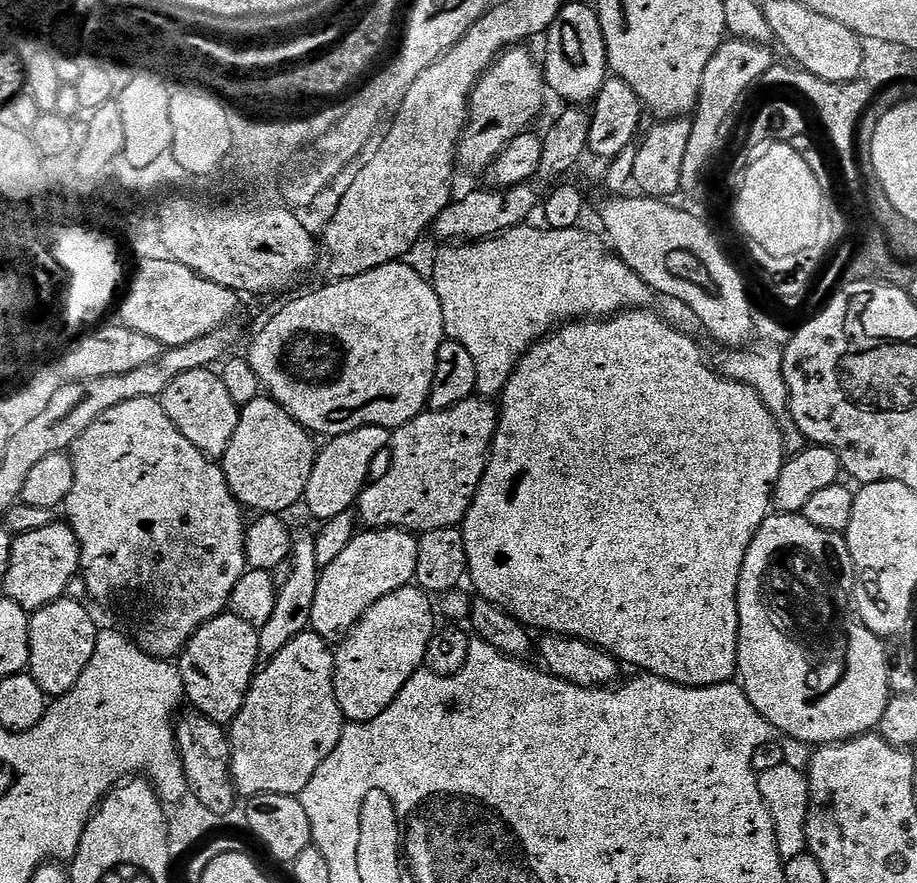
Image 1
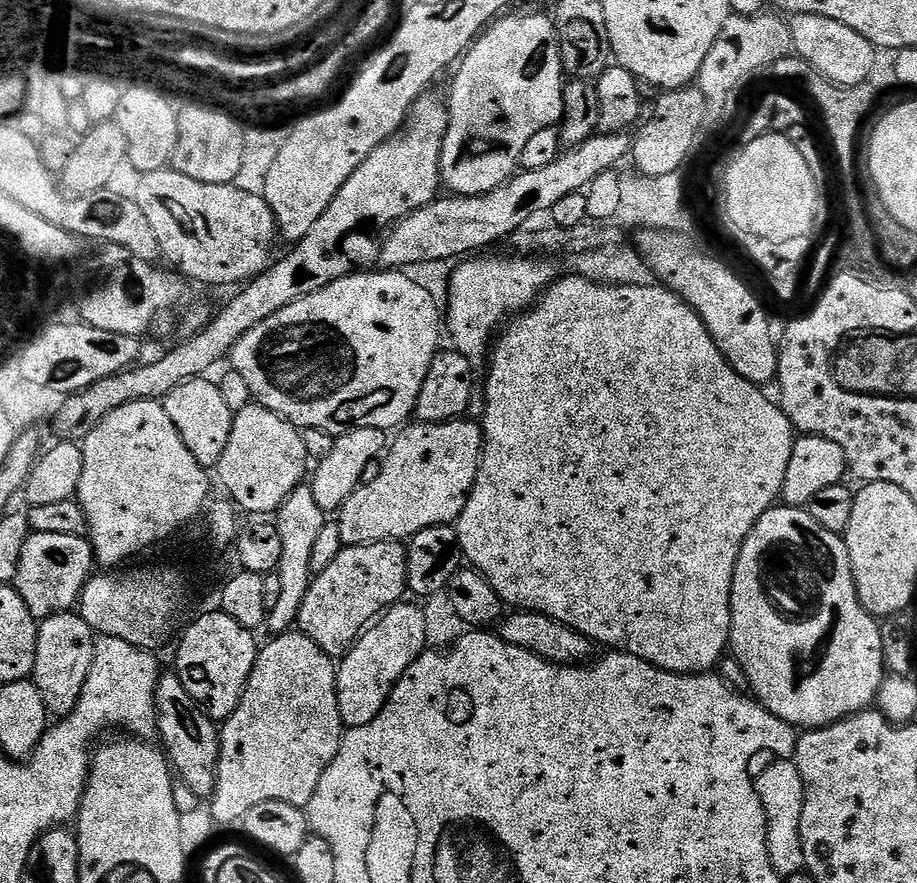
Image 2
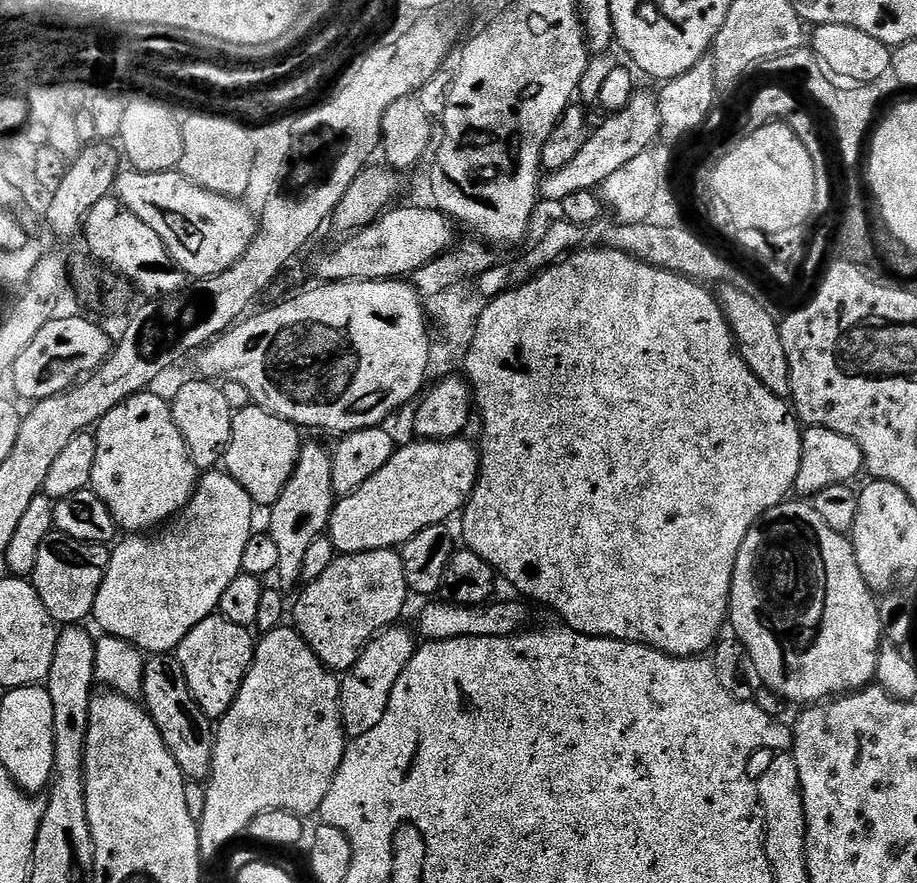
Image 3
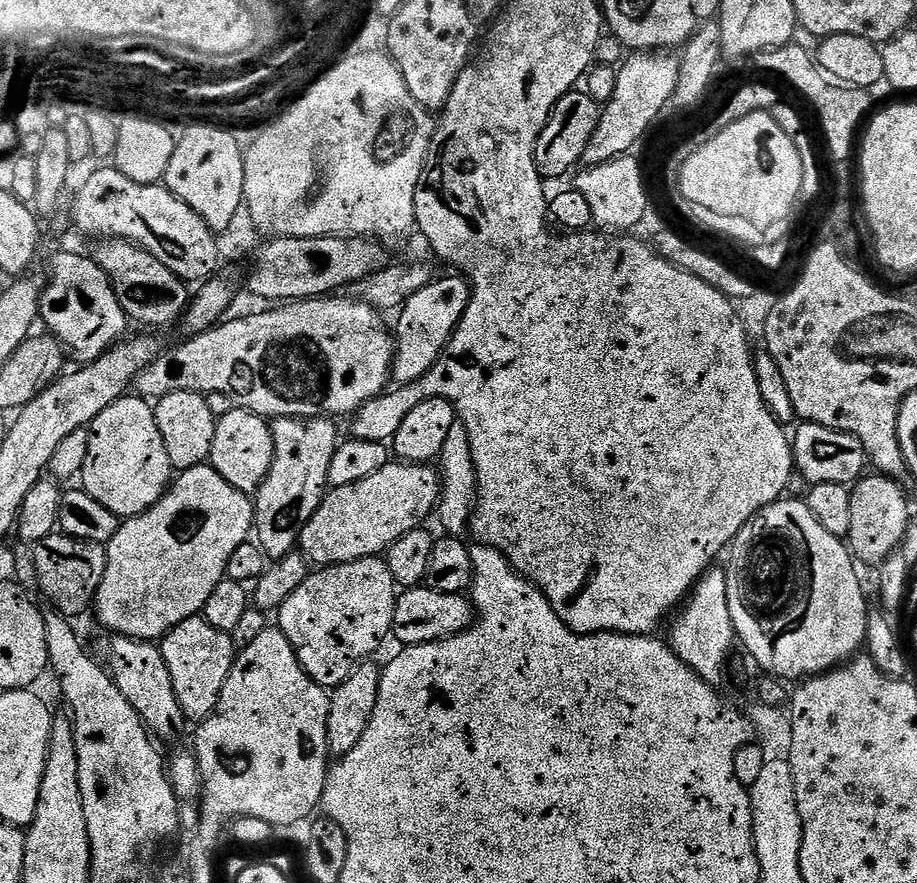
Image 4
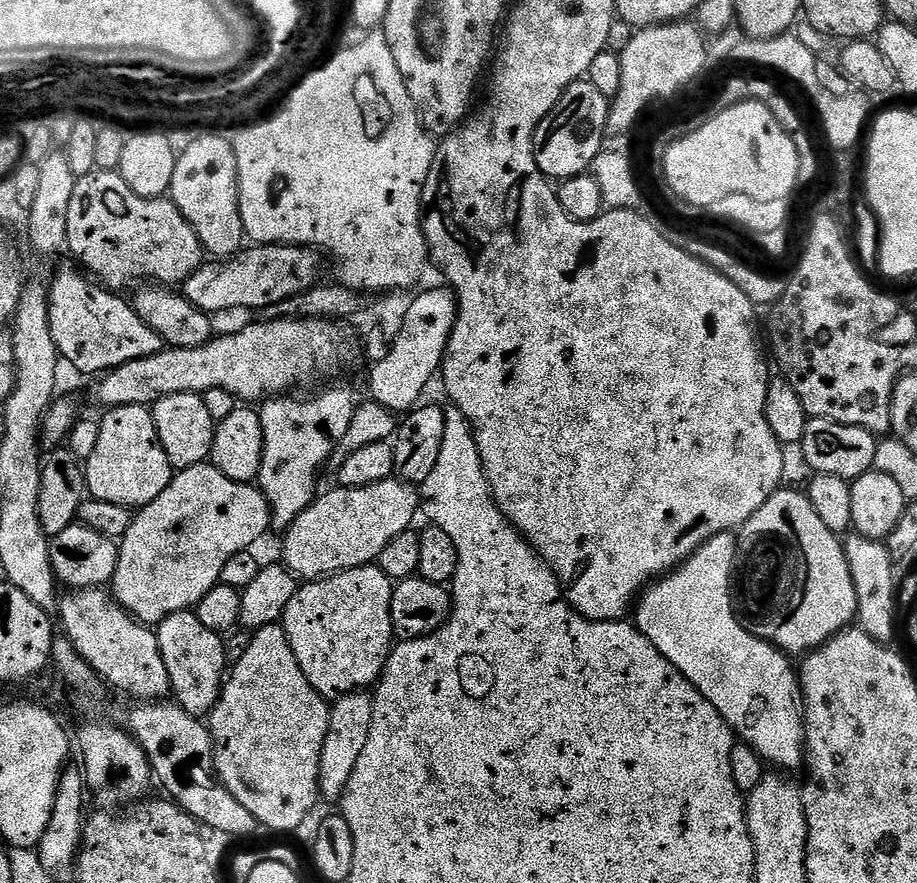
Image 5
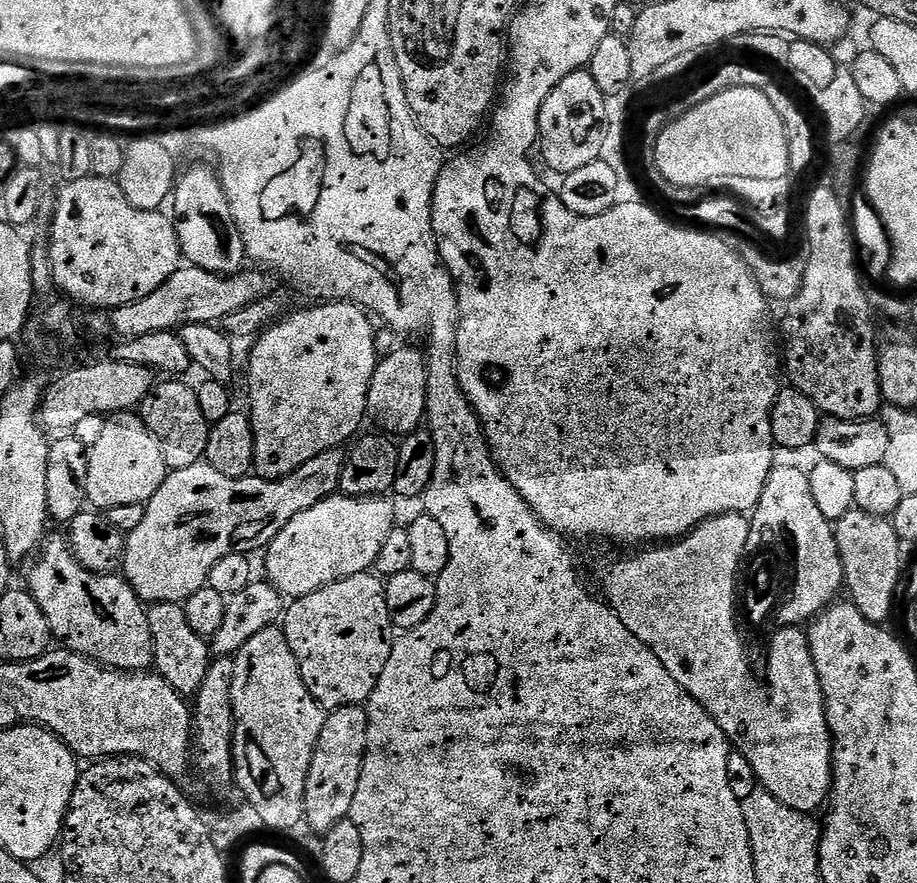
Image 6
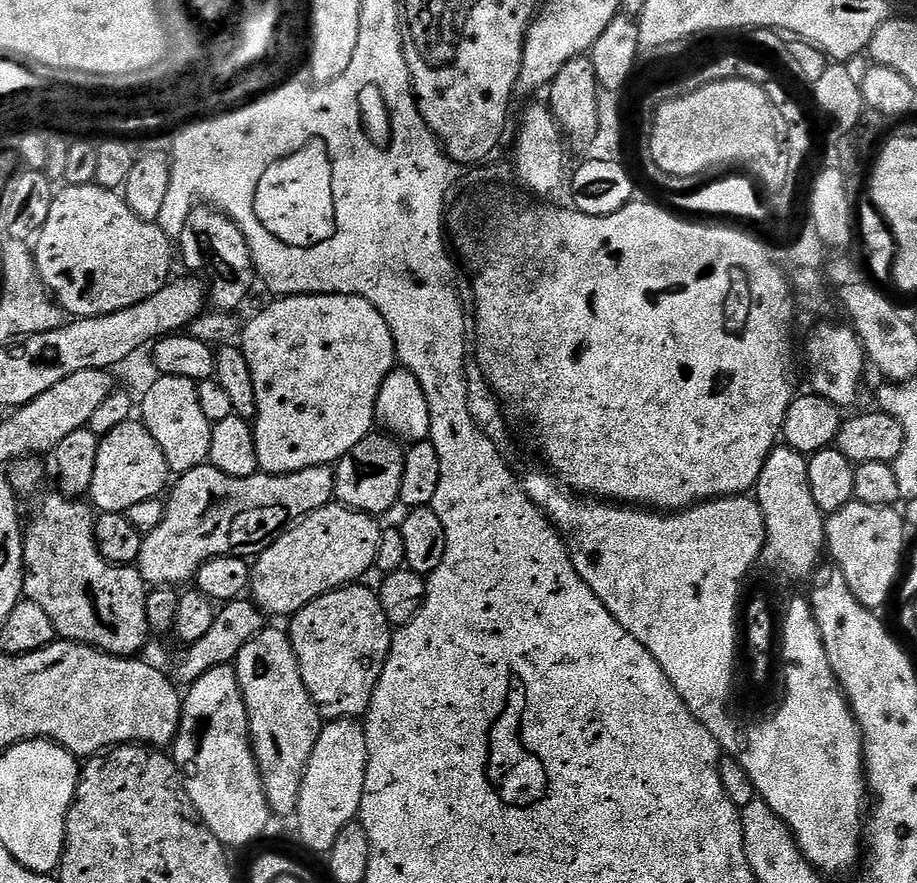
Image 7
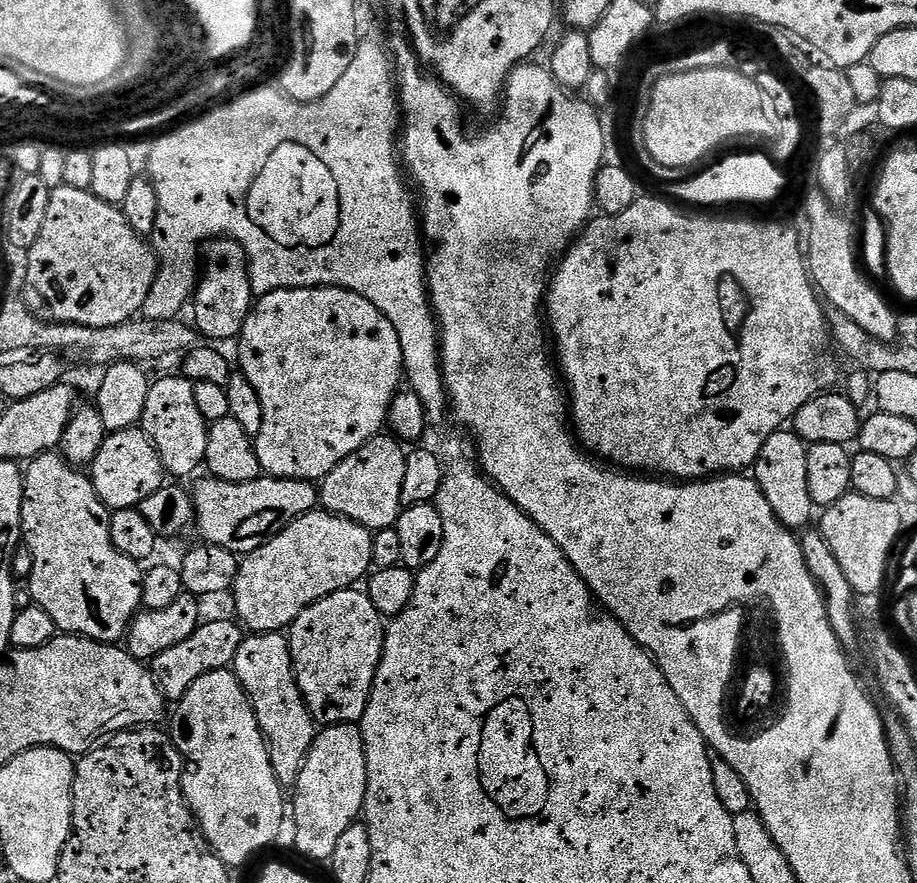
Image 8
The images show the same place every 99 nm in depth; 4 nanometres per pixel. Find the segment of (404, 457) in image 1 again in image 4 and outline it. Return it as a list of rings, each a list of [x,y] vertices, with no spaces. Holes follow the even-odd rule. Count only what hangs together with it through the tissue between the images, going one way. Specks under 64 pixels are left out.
[[[389,462],[374,474],[362,478],[345,488],[332,488],[324,497],[322,506],[314,510],[314,518],[306,522],[300,535],[299,551],[308,557],[316,566],[329,564],[345,564],[361,560],[367,556],[380,556],[387,553],[391,544],[398,542],[402,534],[410,534],[410,530],[421,527],[428,515],[437,511],[440,502],[440,485],[442,476],[435,467],[427,464],[406,464]]]

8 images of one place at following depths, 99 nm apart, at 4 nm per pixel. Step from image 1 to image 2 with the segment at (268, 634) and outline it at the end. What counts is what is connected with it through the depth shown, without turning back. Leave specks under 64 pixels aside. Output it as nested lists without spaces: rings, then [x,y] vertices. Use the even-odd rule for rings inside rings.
[[[311,487],[296,488],[286,498],[286,502],[275,513],[274,523],[278,534],[282,534],[282,562],[278,569],[280,589],[275,589],[274,599],[271,601],[266,617],[266,628],[269,633],[279,634],[293,631],[299,621],[302,602],[306,598],[306,590],[312,585],[313,572],[310,570],[310,557],[314,550],[314,541],[326,523],[326,513],[320,509],[318,502],[314,502]]]

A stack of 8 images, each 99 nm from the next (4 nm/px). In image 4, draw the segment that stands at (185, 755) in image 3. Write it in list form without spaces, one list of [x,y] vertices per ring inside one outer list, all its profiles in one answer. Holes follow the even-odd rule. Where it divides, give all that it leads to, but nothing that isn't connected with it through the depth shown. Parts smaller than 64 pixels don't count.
[[[113,635],[111,639],[106,664],[110,669],[112,681],[116,683],[118,690],[122,690],[126,702],[134,706],[140,719],[157,737],[160,735],[164,740],[178,739],[184,732],[186,717],[174,694],[174,682],[170,678],[166,658],[162,658],[159,647],[147,640],[131,640],[129,636]]]

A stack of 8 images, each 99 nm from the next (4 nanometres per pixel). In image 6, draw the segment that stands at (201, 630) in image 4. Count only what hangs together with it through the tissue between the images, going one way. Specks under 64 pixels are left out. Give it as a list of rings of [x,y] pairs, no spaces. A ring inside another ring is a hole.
[[[153,604],[147,609],[148,621],[150,622],[150,634],[152,635],[152,658],[155,671],[166,683],[185,698],[195,697],[196,691],[202,686],[202,678],[206,678],[208,667],[213,662],[210,644],[207,639],[194,634],[190,622],[184,613],[183,604]]]

